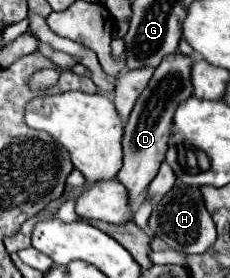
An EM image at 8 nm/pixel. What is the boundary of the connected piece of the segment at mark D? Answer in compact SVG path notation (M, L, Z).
M179 52L163 58L163 62L157 66L153 78L149 80L147 90L137 98L135 108L131 110L131 116L125 124L123 132L123 166L117 172L117 180L127 188L131 196L131 204L137 202L151 180L157 176L161 162L165 160L167 152L167 140L171 134L171 118L179 102L187 100L191 96L191 64L193 60L189 56L183 56Z

